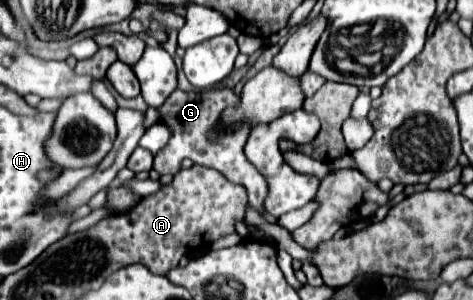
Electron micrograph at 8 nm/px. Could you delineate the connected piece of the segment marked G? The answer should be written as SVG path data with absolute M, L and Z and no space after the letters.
M219 88L219 90L203 90L203 92L181 92L175 90L167 102L159 108L161 112L161 120L171 128L171 140L169 144L157 152L155 162L153 162L153 170L157 170L159 174L177 174L179 172L179 164L183 158L191 158L195 164L201 164L205 168L215 168L219 170L225 178L229 178L231 182L237 182L241 186L247 188L249 194L249 204L263 214L265 212L265 196L269 192L269 186L265 184L265 178L261 176L261 172L257 172L257 168L253 168L253 164L249 164L249 160L243 154L243 146L249 134L249 126L241 124L237 126L237 132L231 132L223 138L219 138L217 142L207 142L205 136L207 132L217 126L219 114L231 106L237 104L237 94L229 88Z

